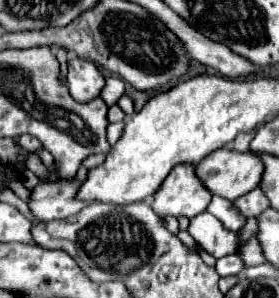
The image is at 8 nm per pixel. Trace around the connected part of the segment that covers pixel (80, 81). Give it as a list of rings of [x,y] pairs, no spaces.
[[[81,58],[69,60],[67,82],[69,82],[71,96],[79,102],[99,98],[99,94],[105,86],[105,78],[99,72],[99,68],[93,62],[87,62],[87,60],[81,60]]]

